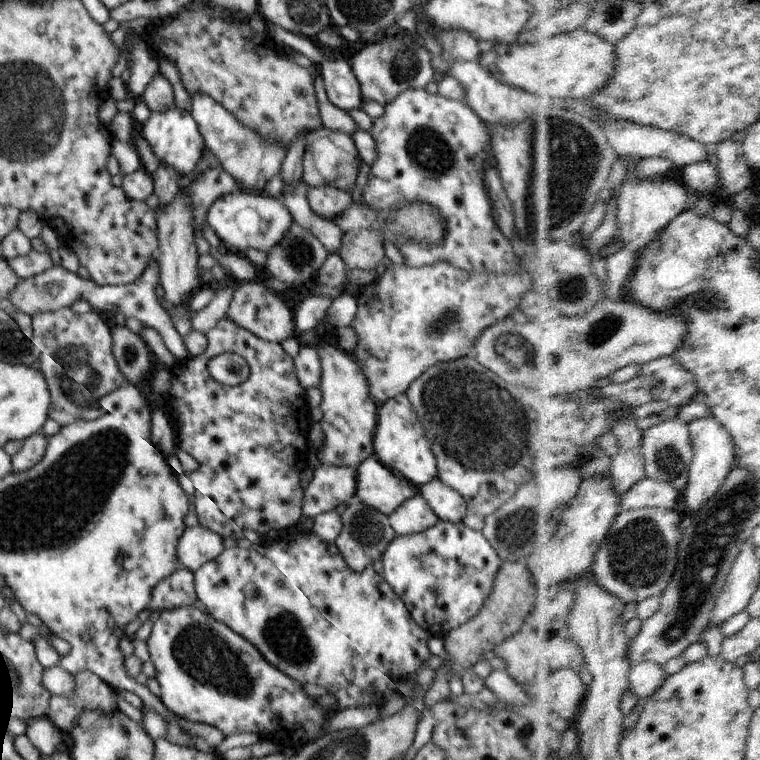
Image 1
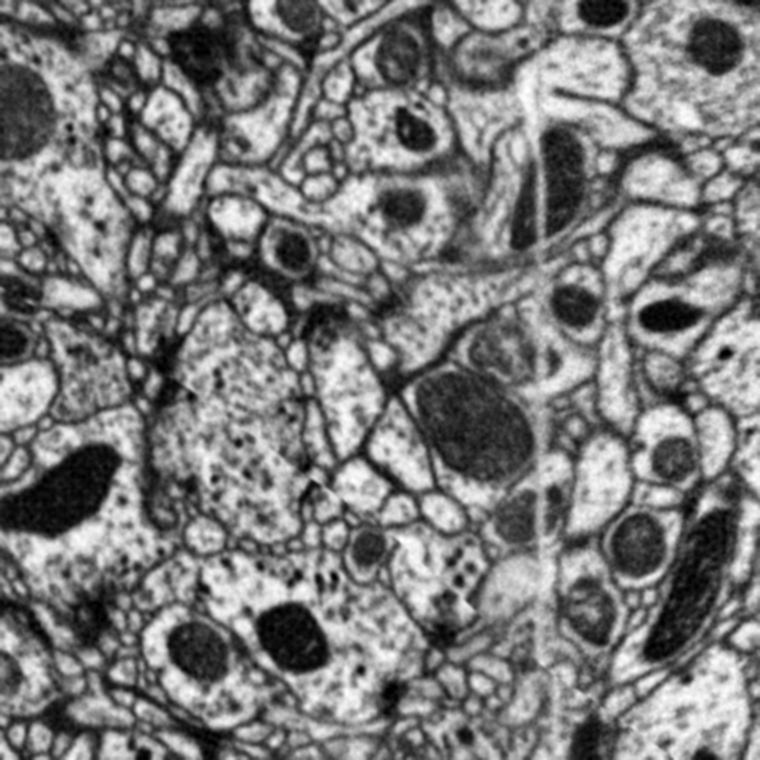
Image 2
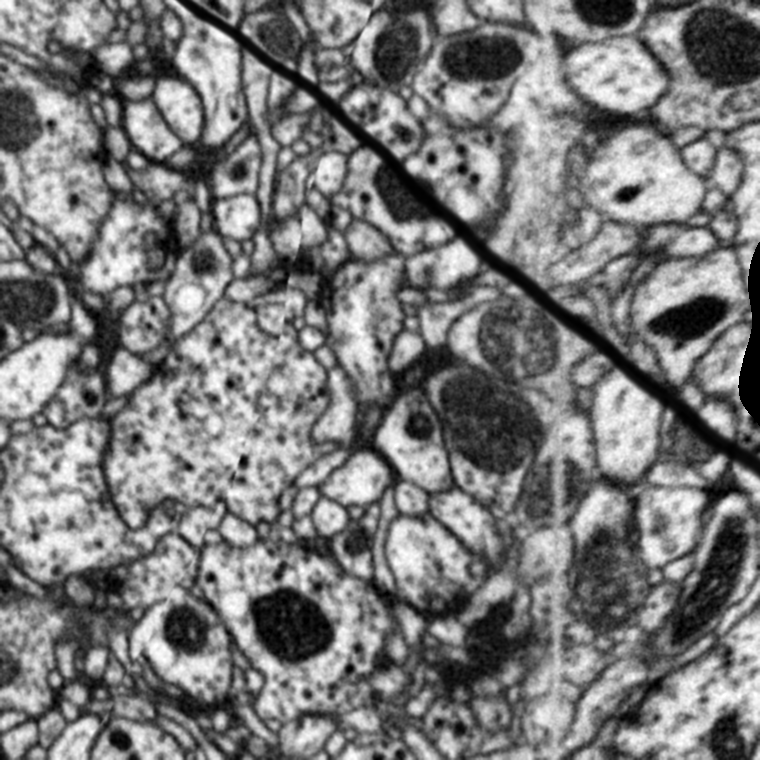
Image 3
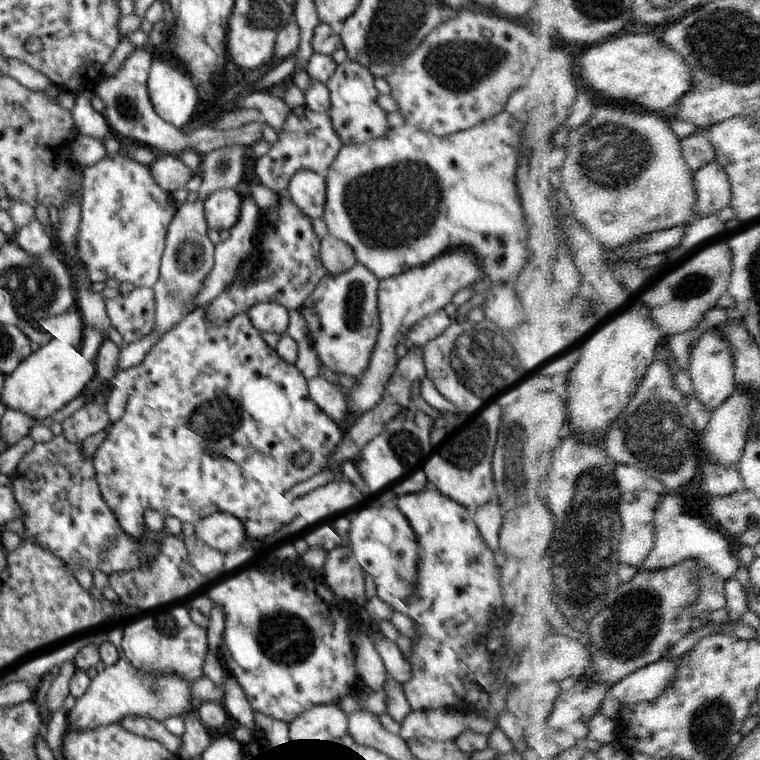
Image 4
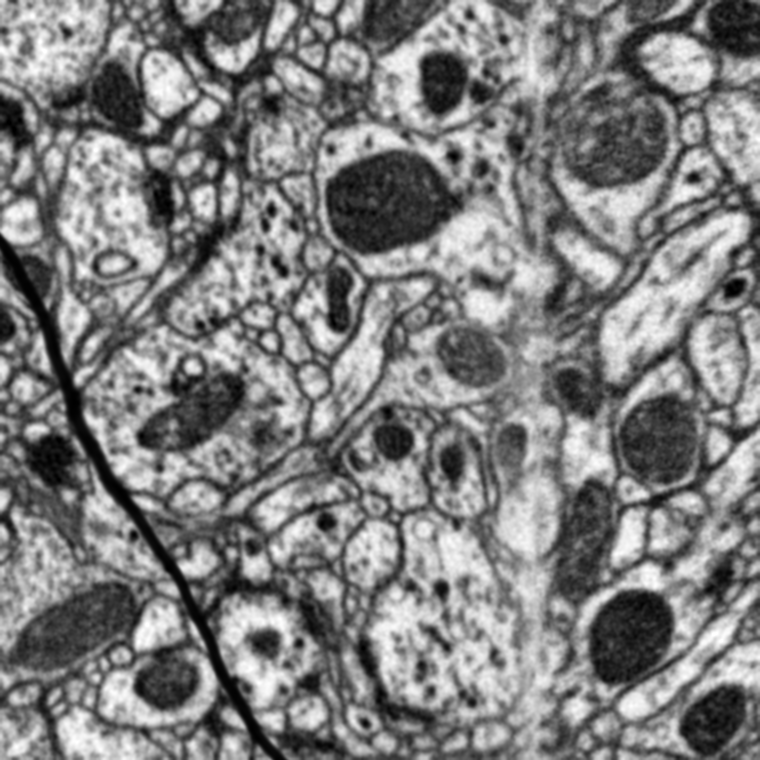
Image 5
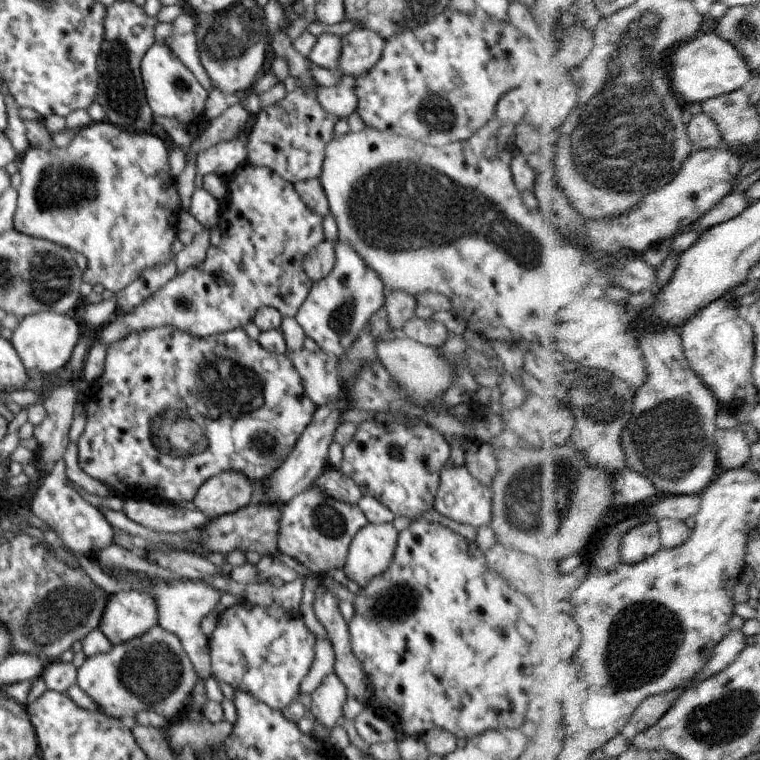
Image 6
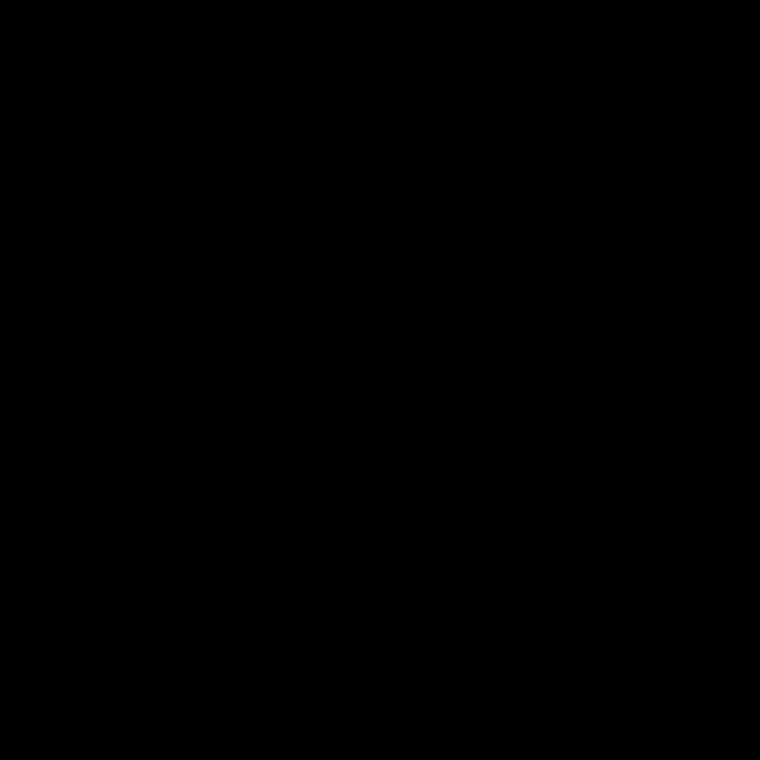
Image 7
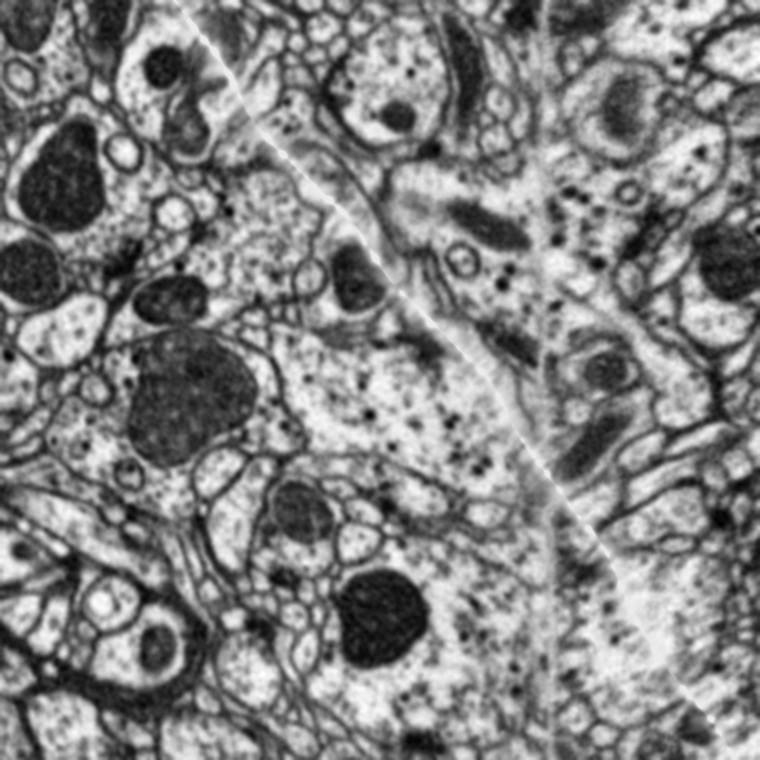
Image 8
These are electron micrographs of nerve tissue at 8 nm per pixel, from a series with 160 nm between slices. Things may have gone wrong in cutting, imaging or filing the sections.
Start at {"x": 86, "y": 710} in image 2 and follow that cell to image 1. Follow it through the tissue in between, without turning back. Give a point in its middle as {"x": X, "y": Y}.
{"x": 91, "y": 692}

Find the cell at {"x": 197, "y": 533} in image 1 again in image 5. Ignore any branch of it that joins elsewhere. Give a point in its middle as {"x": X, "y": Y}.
{"x": 196, "y": 497}

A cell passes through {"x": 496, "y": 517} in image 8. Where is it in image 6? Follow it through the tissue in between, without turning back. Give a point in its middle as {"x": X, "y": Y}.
{"x": 461, "y": 498}

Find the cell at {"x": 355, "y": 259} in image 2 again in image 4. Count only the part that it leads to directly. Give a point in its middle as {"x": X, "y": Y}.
{"x": 338, "y": 259}

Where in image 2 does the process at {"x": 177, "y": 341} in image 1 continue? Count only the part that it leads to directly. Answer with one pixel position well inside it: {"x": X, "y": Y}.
{"x": 57, "y": 293}

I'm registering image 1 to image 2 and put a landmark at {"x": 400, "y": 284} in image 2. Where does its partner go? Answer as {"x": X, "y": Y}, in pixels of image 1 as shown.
{"x": 402, "y": 283}

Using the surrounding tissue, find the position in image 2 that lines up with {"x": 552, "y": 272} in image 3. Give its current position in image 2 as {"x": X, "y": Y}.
{"x": 553, "y": 261}

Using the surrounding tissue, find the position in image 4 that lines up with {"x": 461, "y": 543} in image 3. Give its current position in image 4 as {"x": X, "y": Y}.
{"x": 437, "y": 537}

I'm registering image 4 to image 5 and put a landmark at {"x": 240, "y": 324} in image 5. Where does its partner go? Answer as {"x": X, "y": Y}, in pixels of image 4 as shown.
{"x": 250, "y": 326}

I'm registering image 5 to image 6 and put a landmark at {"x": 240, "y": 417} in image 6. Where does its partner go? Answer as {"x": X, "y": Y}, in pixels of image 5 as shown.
{"x": 227, "y": 412}

